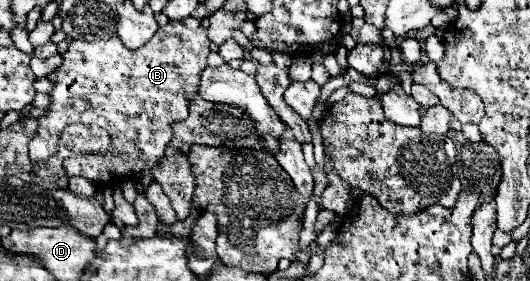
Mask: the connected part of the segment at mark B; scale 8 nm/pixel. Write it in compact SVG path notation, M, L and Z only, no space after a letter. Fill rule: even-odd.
M169 22L167 26L161 26L151 38L151 42L139 50L127 50L119 40L119 36L111 36L107 40L71 40L63 66L49 76L53 84L53 90L49 92L51 104L47 108L47 114L37 118L37 132L29 140L29 158L33 162L43 162L55 156L63 128L73 122L83 122L105 128L111 136L111 148L103 156L77 156L64 160L63 166L69 178L81 176L87 178L89 182L107 186L115 184L117 180L127 180L129 174L141 174L143 170L153 170L165 158L165 146L171 142L171 132L173 132L171 126L189 116L189 102L197 96L199 72L207 66L209 44L211 40L207 38L207 28L199 26L191 30L183 22ZM169 28L185 32L169 36Z

